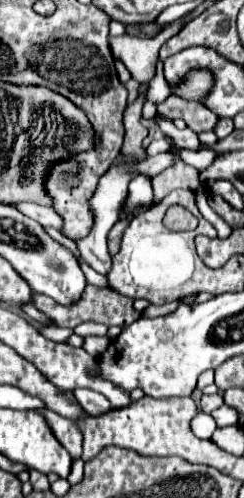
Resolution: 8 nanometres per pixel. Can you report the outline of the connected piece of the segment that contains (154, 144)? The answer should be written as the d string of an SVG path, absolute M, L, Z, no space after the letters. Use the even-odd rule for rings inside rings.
M165 138L155 139L146 148L147 156L154 156L163 151L170 151L171 147Z

